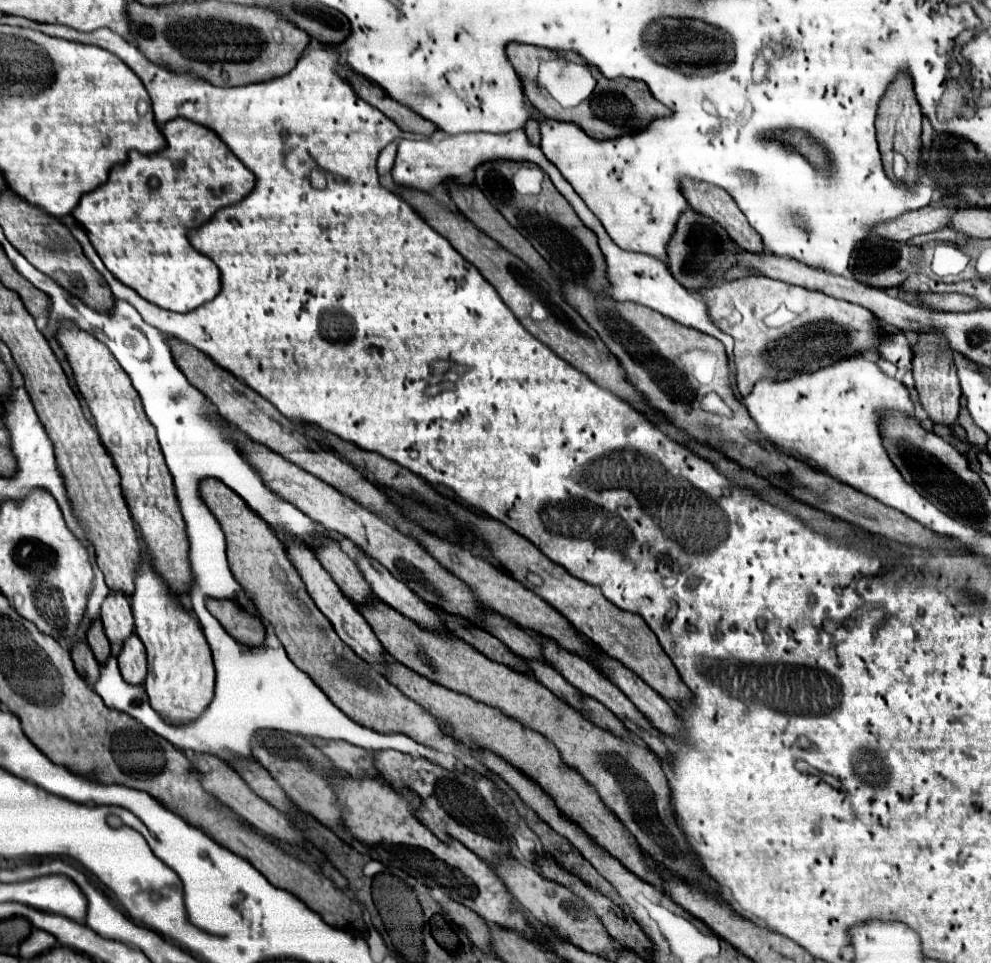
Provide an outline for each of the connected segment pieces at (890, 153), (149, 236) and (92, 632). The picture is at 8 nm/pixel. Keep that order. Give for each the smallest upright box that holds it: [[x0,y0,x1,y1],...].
[[875,71,921,183],[73,119,255,313],[87,621,111,663]]

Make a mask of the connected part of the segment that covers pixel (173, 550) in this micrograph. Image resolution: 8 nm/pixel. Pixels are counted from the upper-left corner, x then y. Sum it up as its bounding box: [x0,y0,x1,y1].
[57,327,191,595]

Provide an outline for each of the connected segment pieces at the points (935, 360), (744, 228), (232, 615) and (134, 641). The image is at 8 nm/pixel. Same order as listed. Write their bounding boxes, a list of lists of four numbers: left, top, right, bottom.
[[913,335,961,427],[683,179,763,253],[207,597,265,647],[119,633,147,683]]

